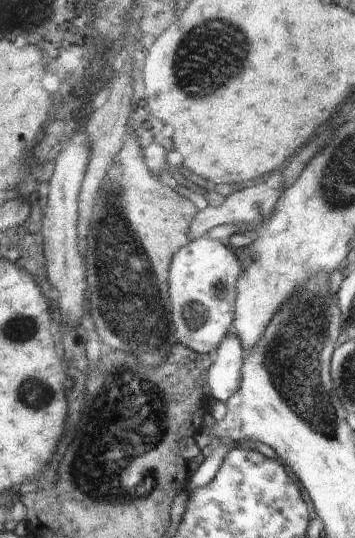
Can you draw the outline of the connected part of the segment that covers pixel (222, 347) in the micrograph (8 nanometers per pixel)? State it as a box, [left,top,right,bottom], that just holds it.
[206,332,244,403]

